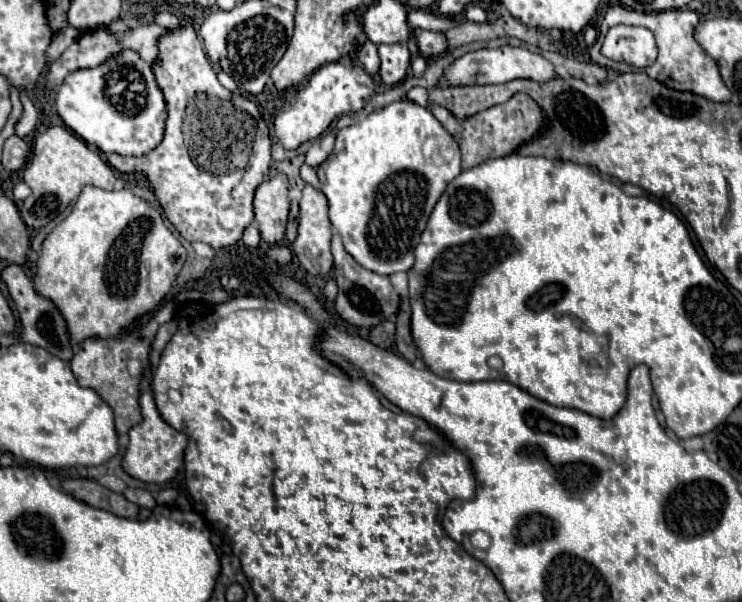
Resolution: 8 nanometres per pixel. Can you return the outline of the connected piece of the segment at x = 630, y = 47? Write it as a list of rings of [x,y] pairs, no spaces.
[[[613,27],[603,43],[601,53],[613,61],[625,61],[633,67],[649,67],[657,59],[657,45],[651,31],[643,27]]]

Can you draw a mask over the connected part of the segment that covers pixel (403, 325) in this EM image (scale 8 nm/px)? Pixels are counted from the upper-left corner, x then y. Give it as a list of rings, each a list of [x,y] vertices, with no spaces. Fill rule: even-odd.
[[[402,297],[400,306],[399,315],[397,315],[397,321],[395,321],[395,325],[397,325],[395,347],[407,361],[413,361],[417,357],[417,349],[415,349],[413,339],[411,339],[411,327],[409,327],[411,308],[408,298]]]

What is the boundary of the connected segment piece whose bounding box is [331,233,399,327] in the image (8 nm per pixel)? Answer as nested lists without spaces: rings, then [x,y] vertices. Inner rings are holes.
[[[333,233],[331,239],[331,253],[333,253],[333,277],[339,285],[339,295],[335,299],[335,311],[339,313],[341,319],[345,319],[347,323],[355,325],[355,327],[375,327],[377,323],[381,323],[383,319],[389,319],[397,313],[399,307],[399,295],[393,291],[393,285],[389,283],[389,279],[385,275],[367,271],[365,267],[361,267],[343,247],[341,243],[341,235]]]

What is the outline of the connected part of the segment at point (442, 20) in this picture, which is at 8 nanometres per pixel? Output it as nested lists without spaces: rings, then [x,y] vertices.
[[[411,9],[407,13],[407,23],[409,27],[413,29],[425,29],[425,31],[445,31],[449,27],[453,27],[457,21],[455,19],[449,19],[449,17],[435,17],[433,13],[427,13],[427,11],[421,11],[421,9]]]

